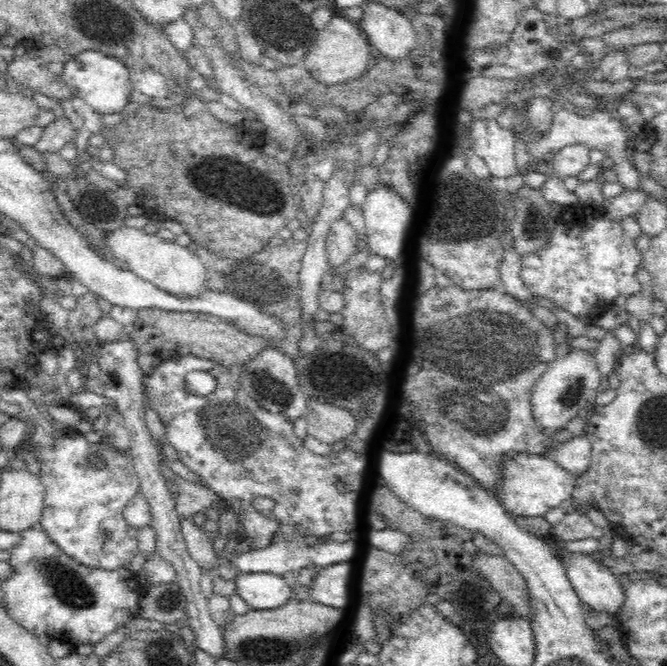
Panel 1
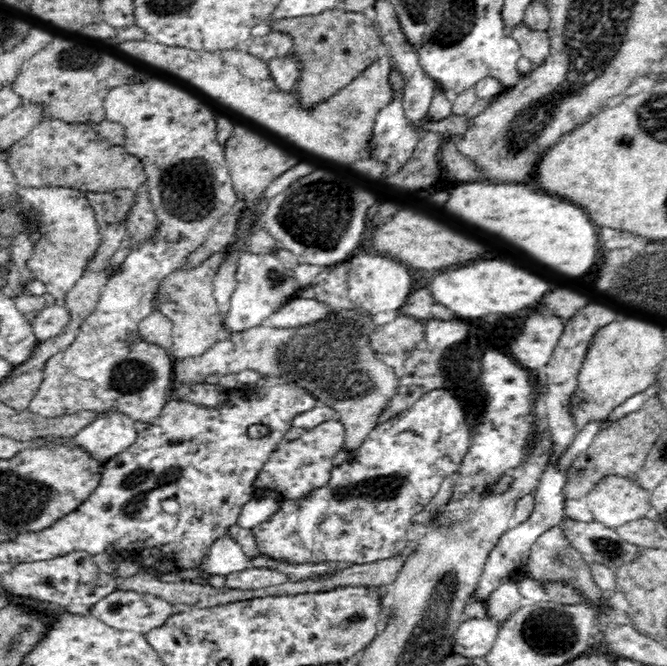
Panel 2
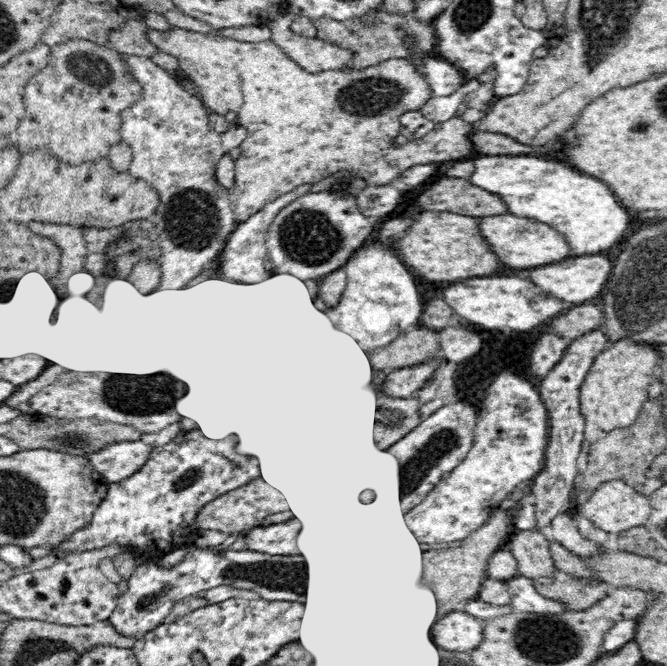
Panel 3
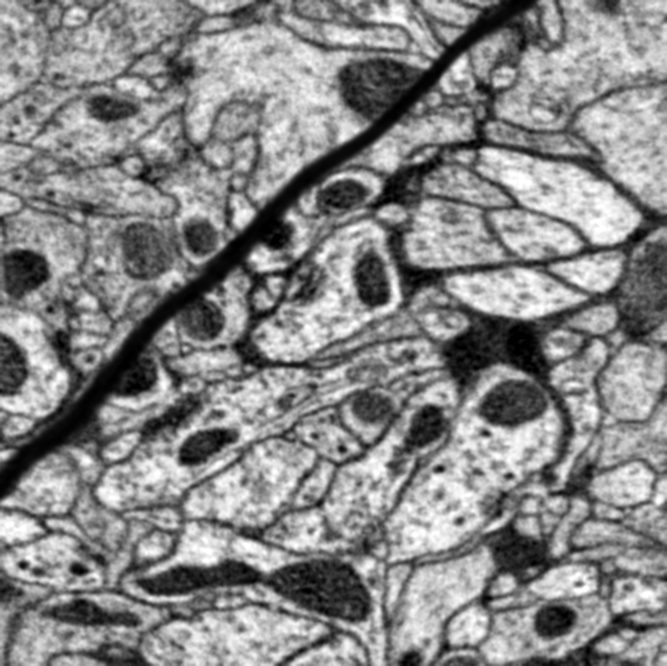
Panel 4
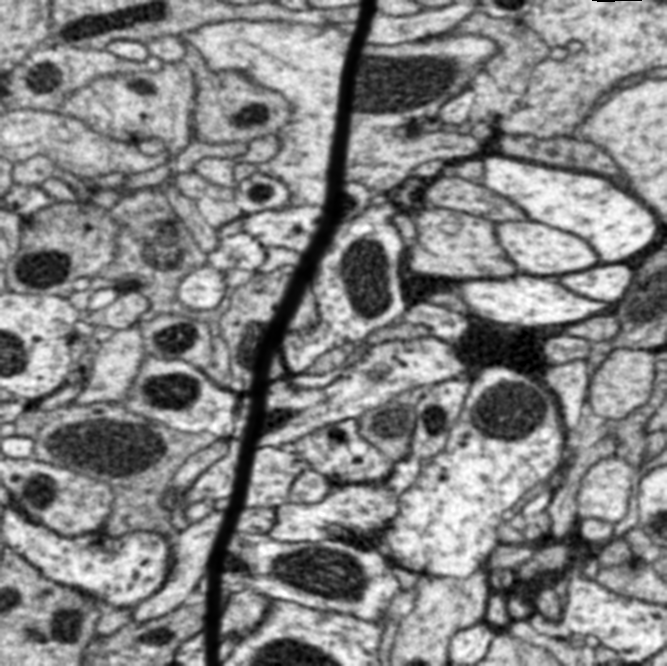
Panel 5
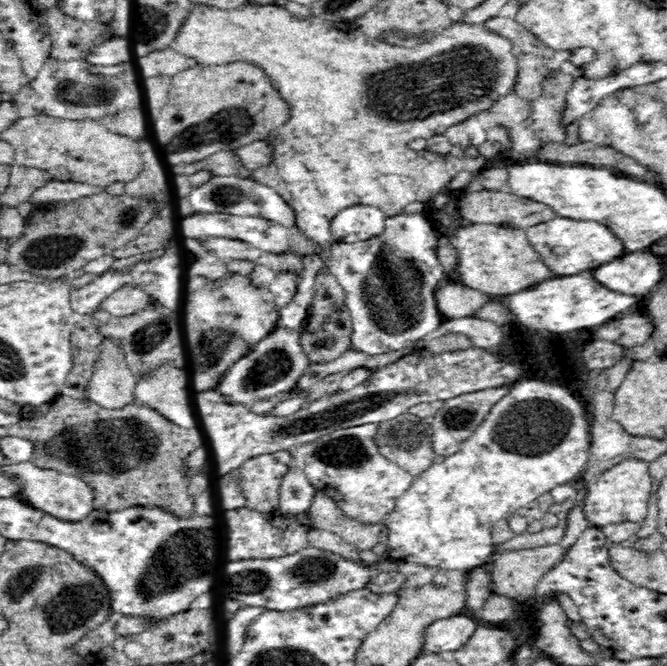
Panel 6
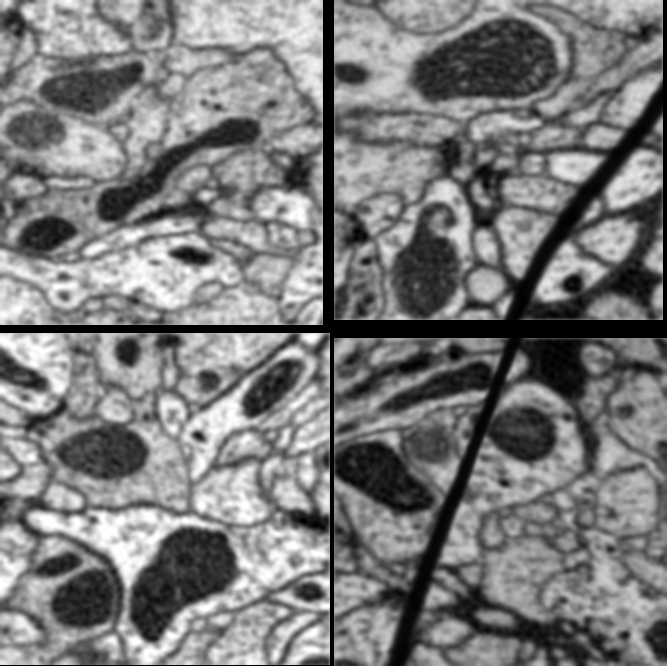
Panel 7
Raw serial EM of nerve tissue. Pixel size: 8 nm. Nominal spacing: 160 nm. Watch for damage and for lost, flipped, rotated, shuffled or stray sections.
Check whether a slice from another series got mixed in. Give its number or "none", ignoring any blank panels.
1

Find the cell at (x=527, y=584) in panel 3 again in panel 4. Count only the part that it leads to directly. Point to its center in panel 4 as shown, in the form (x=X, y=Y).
(x=578, y=581)

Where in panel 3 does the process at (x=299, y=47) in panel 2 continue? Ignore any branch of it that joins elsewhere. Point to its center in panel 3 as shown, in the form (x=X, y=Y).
(x=375, y=39)

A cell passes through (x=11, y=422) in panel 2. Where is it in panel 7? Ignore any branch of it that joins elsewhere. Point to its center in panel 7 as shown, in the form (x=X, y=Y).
(x=109, y=466)

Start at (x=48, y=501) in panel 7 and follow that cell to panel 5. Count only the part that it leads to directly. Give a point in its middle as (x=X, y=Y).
(x=71, y=504)

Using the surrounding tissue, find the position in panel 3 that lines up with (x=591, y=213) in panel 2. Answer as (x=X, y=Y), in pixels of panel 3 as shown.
(x=602, y=192)

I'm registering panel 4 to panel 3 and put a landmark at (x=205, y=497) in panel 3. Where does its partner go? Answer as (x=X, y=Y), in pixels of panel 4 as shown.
(x=202, y=480)

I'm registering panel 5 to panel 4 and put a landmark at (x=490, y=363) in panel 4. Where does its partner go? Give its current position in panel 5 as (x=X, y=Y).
(x=478, y=365)

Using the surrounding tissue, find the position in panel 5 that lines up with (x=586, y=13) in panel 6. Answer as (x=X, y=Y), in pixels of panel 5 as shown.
(x=593, y=11)

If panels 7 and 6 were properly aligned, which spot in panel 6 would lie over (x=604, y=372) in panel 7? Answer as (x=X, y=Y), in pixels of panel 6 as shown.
(x=626, y=366)

